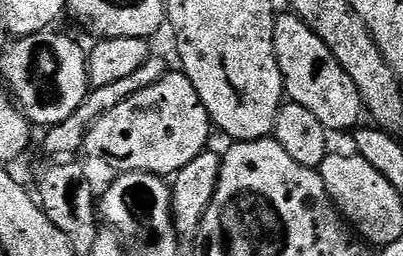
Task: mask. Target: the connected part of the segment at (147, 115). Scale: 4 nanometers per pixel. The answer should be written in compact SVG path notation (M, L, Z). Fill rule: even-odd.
M168 72L156 80L156 84L128 96L128 100L120 100L116 108L97 118L86 134L84 150L96 161L107 162L114 172L173 176L180 168L184 168L184 164L196 160L196 156L200 156L211 145L210 130L212 131L210 117L192 80L188 80L188 76L181 72Z

